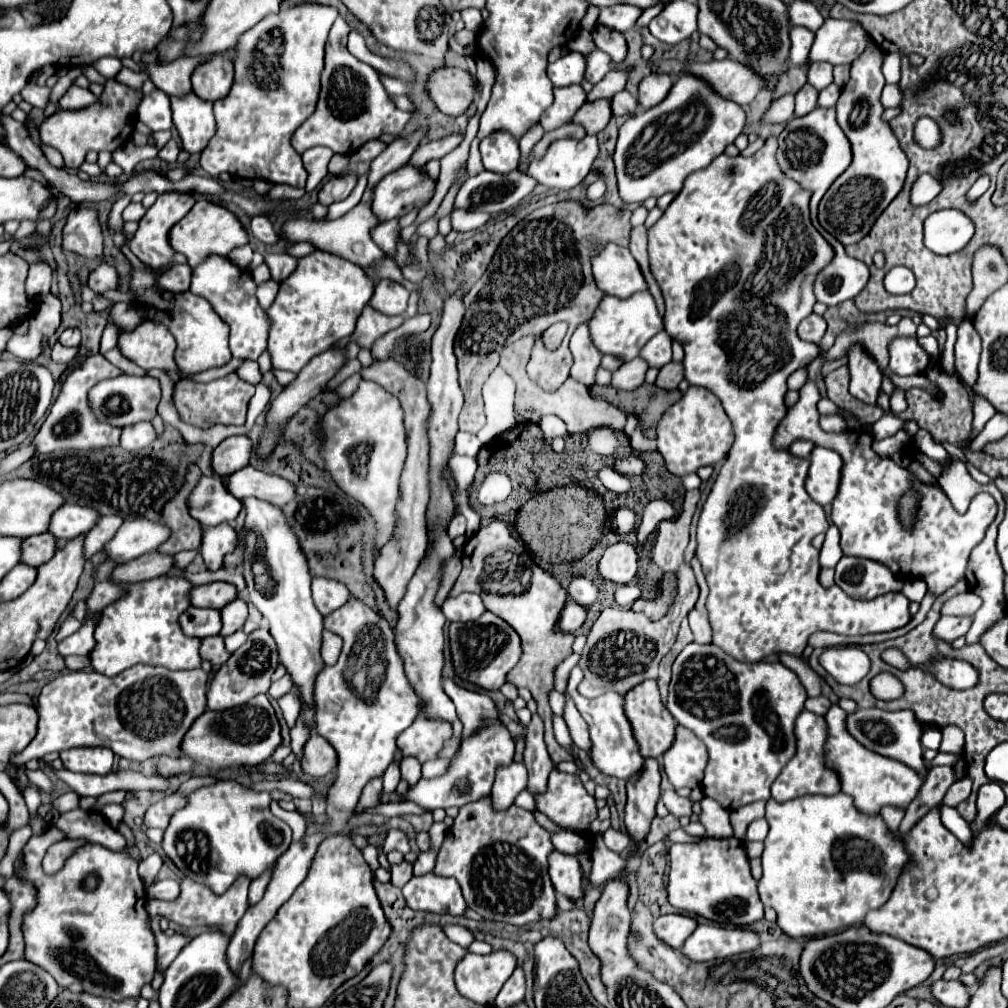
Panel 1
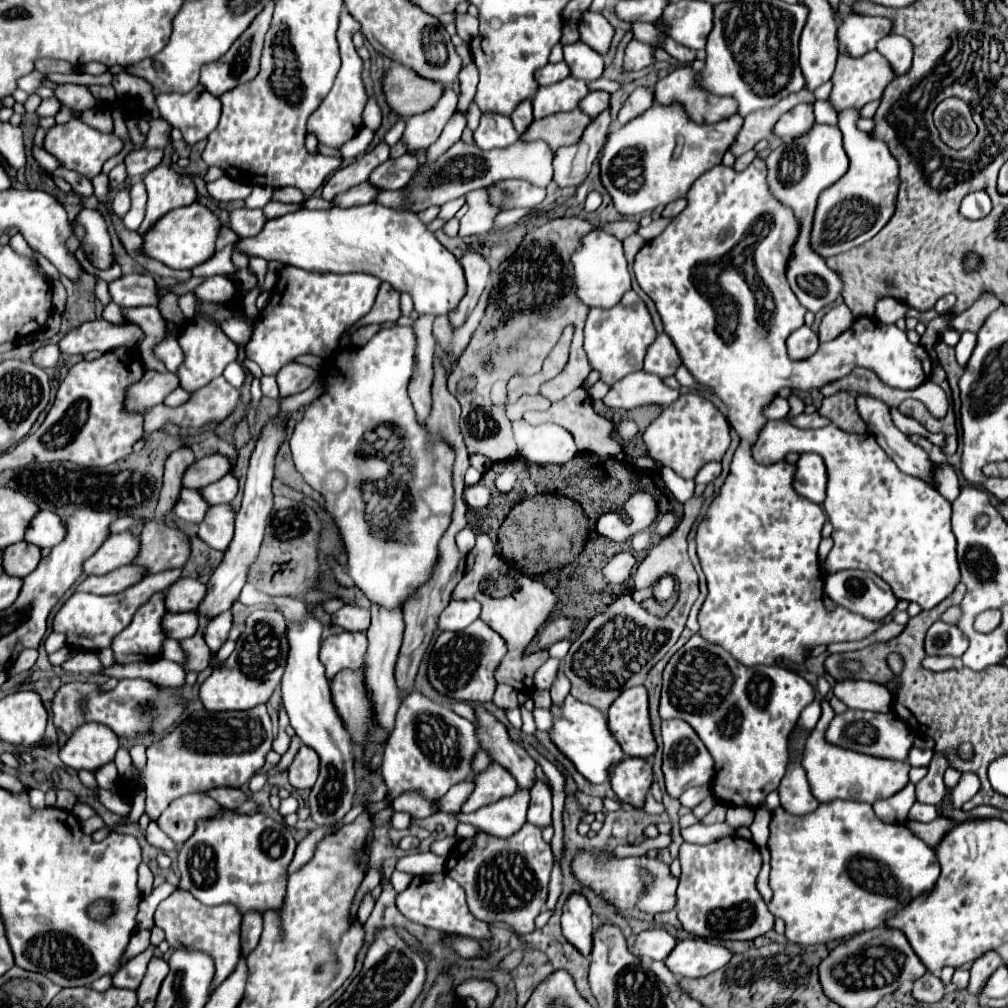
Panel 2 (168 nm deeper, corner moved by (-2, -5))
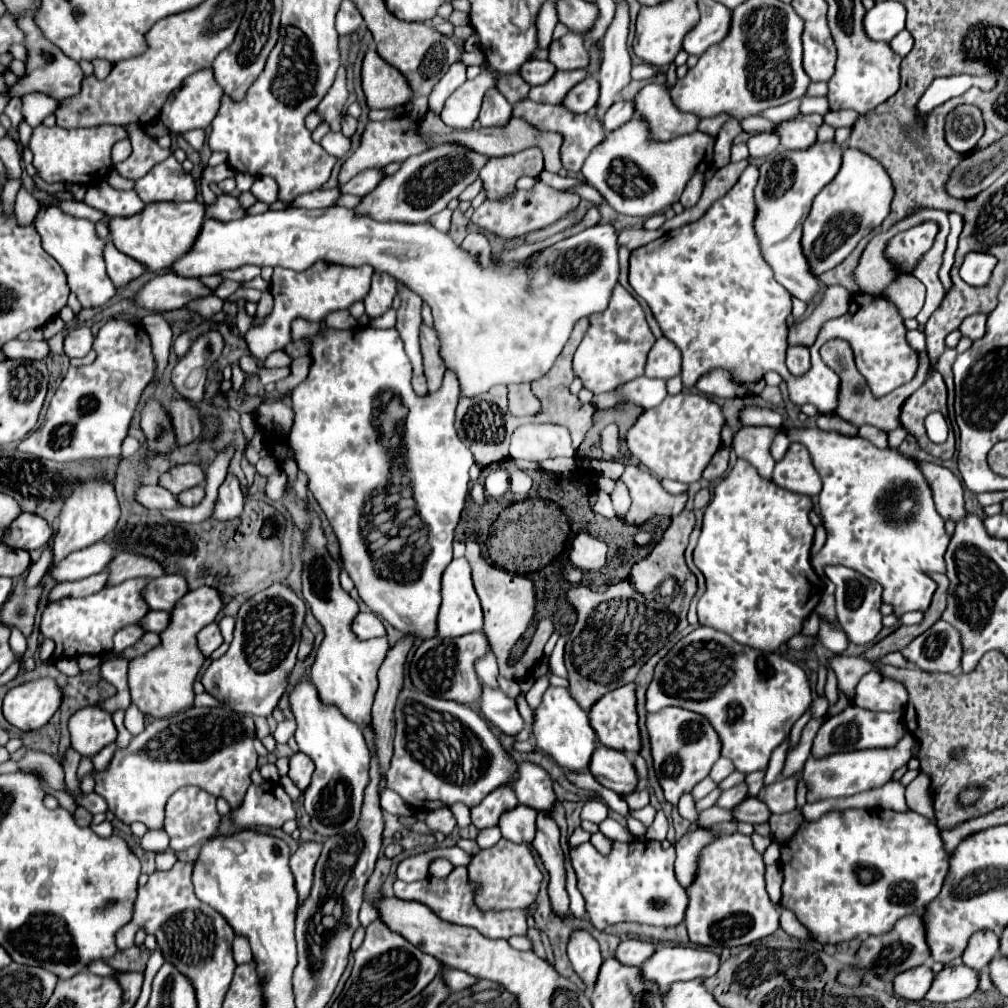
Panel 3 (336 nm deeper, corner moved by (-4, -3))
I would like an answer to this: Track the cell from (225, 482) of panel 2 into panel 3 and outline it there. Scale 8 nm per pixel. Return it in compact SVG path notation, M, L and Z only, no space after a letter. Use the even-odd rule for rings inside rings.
M203 486L189 488L187 492L181 492L177 498L179 498L181 506L197 506L205 498L205 488Z

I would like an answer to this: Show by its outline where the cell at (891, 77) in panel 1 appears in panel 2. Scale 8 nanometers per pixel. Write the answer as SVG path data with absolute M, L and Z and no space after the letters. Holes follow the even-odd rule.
M897 34L885 36L883 40L877 42L877 50L891 62L897 76L909 70L911 58L913 58L913 46L905 36L897 36Z

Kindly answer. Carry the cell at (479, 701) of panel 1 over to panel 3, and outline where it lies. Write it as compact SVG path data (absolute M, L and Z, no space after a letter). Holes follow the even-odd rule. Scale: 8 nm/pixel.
M517 762L519 776L513 780L513 790L519 804L527 804L535 810L551 810L555 792L551 788L551 776L535 762Z

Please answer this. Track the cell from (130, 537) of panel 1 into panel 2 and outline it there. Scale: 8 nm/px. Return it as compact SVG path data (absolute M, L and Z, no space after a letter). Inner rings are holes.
M119 532L111 534L105 544L83 562L83 574L101 576L115 568L121 568L125 564L131 564L137 556L137 538L131 532Z

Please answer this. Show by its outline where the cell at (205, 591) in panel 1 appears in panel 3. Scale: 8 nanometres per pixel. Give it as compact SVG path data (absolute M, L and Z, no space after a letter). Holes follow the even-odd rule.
M165 574L149 582L149 586L143 590L143 598L147 600L151 610L171 612L171 608L175 608L175 604L187 592L189 592L189 584L183 576Z

